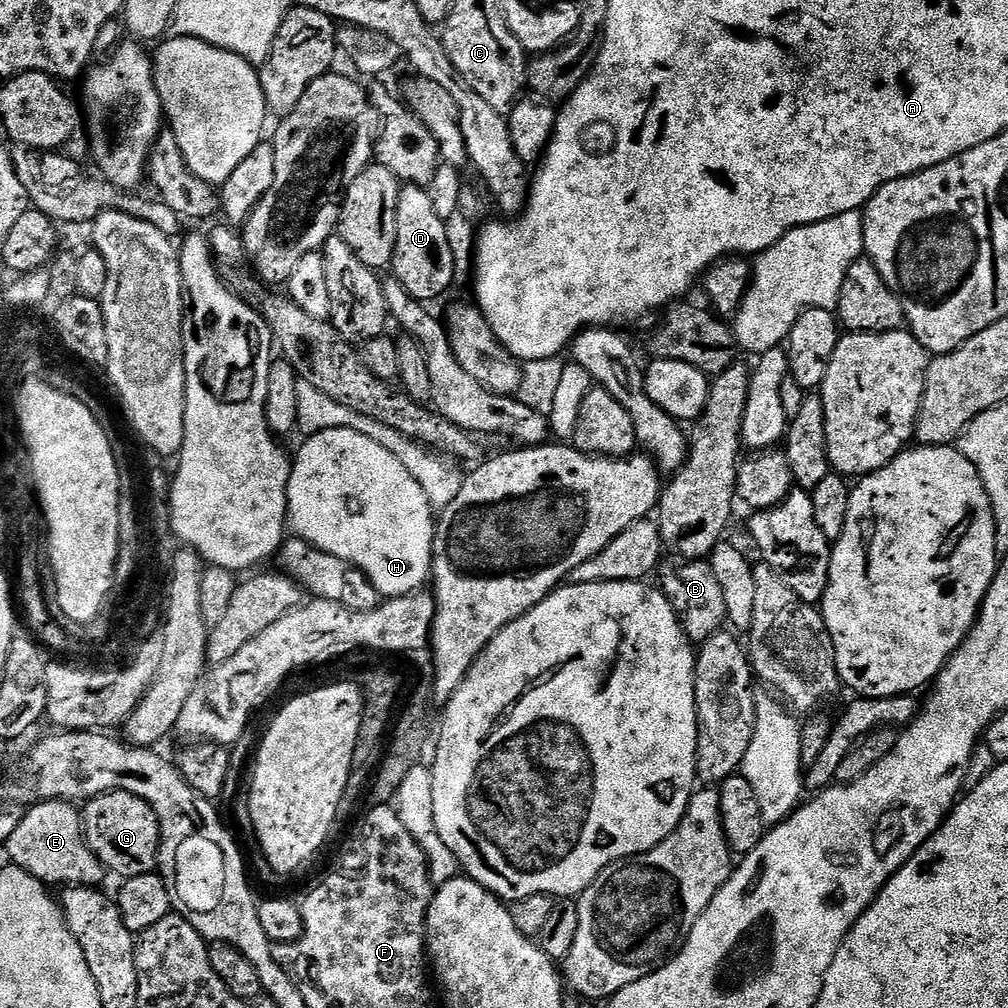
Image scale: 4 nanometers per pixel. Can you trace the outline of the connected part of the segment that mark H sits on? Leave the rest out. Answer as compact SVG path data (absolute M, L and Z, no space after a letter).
M335 428L307 437L303 442L305 444L297 450L296 456L294 452L292 473L288 483L287 523L290 525L291 531L293 528L296 531L293 533L299 539L313 544L318 550L322 550L334 558L344 560L353 569L361 568L372 579L373 586L381 592L381 597L408 596L411 592L423 589L432 570L432 543L436 537L437 517L434 515L432 504L426 498L426 490L422 490L422 486L414 480L414 474L410 474L410 470L406 470L406 466L402 466L402 462L398 462L398 458L394 458L394 454L390 454L390 450L386 450L386 446L378 446L378 442L374 442L374 438L366 438L366 434L358 434L358 430Z

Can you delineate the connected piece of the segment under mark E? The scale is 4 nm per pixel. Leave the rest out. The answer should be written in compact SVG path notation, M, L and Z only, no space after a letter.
M41 800L29 808L32 809L21 815L18 830L8 839L9 861L49 886L103 885L106 869L86 842L81 809L66 800Z

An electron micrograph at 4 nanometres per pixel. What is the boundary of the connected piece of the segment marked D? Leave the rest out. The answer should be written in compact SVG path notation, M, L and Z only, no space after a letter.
M405 183L398 198L398 230L390 265L391 275L414 299L421 302L436 300L452 284L456 276L456 256L452 253L449 225L434 210L427 187Z

